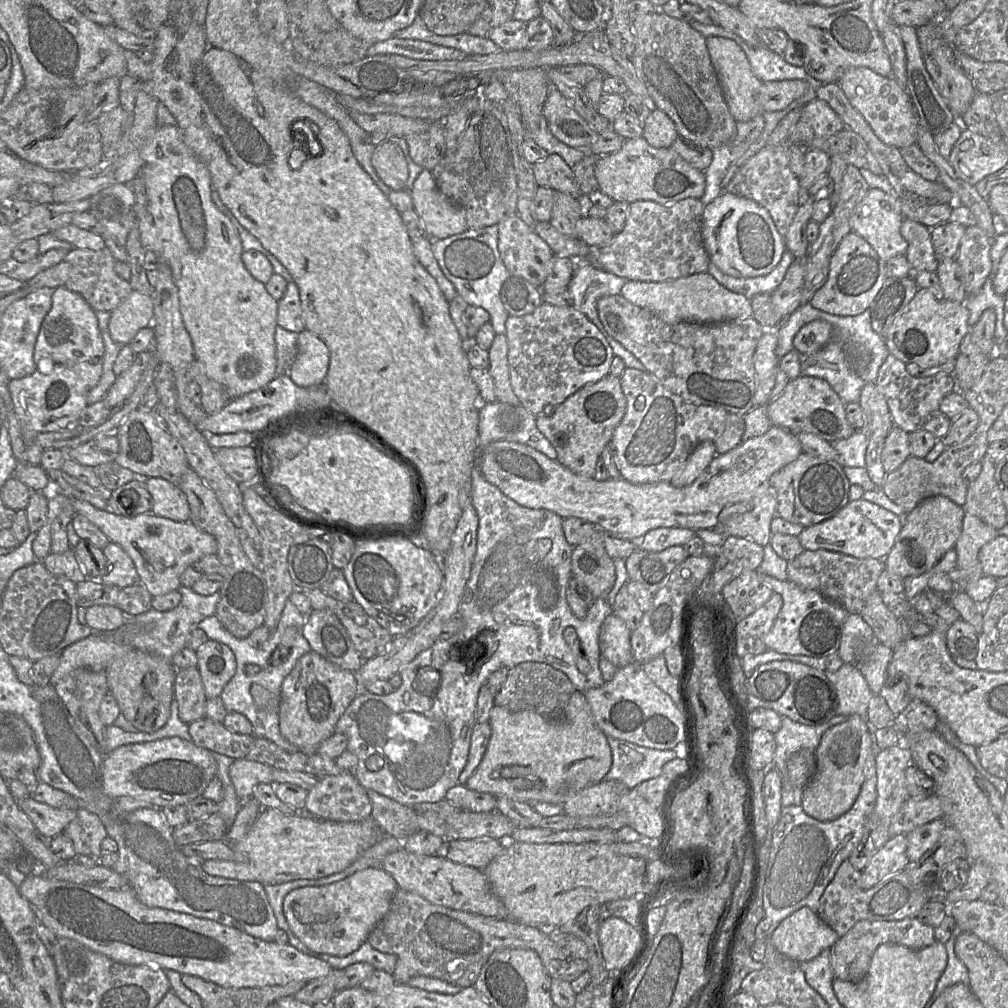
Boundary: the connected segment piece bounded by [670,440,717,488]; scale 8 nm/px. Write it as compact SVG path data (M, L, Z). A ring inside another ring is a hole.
M708 440L698 444L670 483L678 488L692 484L709 466L716 455L714 441Z

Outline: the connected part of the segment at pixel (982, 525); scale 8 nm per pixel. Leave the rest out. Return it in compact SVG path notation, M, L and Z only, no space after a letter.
M965 513L962 531L955 543L960 580L976 581L982 574L978 559L983 545L997 536L997 530L978 517Z

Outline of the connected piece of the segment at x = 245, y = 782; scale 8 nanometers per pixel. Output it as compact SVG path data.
M246 758L235 759L229 767L229 777L237 797L241 801L248 800L257 784L272 784L272 770L273 768L260 762Z

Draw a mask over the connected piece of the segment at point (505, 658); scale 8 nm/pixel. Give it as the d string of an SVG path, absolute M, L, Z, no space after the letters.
M475 467L472 472L471 501L478 516L478 535L476 553L474 556L470 578L466 584L464 593L458 606L458 614L463 619L462 629L448 639L438 639L430 648L422 651L411 662L403 666L399 670L402 683L399 688L395 689L392 693L386 695L377 695L361 689L356 698L346 708L335 726L335 732L342 733L347 736L347 748L358 758L354 775L360 784L366 790L374 790L379 794L406 806L423 802L434 803L443 800L445 799L447 791L458 784L459 776L468 760L471 736L473 728L477 722L476 707L478 694L480 688L487 683L489 676L494 671L502 667L511 669L522 662L535 661L549 664L555 669L563 672L569 678L577 691L585 692L590 688L597 688L604 684L604 680L601 676L601 671L599 668L599 633L604 620L611 612L613 612L614 601L617 593L628 580L625 559L613 559L616 579L612 590L605 599L596 598L593 600L592 604L588 606L587 615L585 618L577 618L572 613L566 600L566 591L570 577L572 576L571 554L573 551L573 546L567 542L564 536L562 528L563 519L556 513L546 509L532 509L519 505L514 500L507 497L498 487L489 483L484 478L478 467Z

